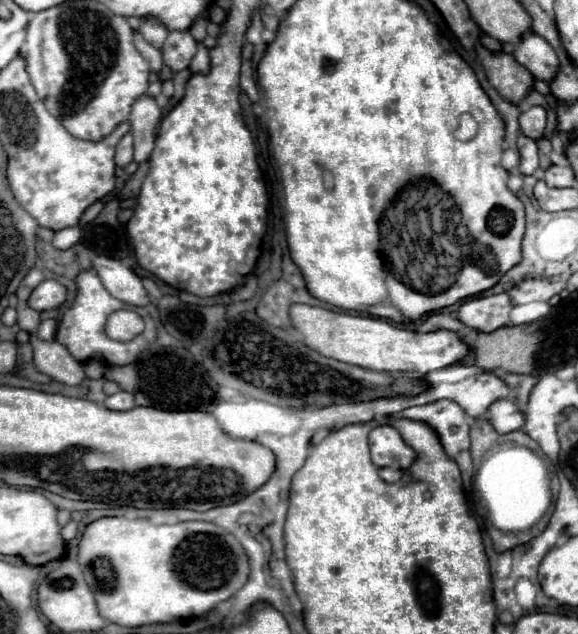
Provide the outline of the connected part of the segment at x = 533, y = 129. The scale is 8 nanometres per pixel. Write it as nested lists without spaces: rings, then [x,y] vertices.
[[[531,106],[519,116],[521,132],[533,140],[539,140],[547,126],[547,110],[543,106]]]

